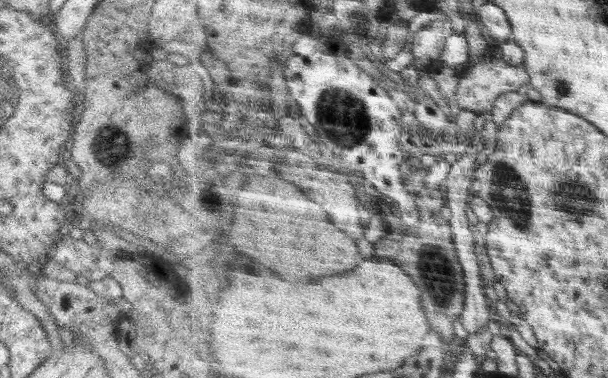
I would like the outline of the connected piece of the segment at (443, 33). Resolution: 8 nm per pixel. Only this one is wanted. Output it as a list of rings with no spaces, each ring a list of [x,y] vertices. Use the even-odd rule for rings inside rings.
[[[450,20],[431,22],[413,34],[411,44],[414,53],[423,61],[425,66],[430,63],[430,60],[440,60],[447,39],[454,32],[455,30],[453,30],[453,24]]]

